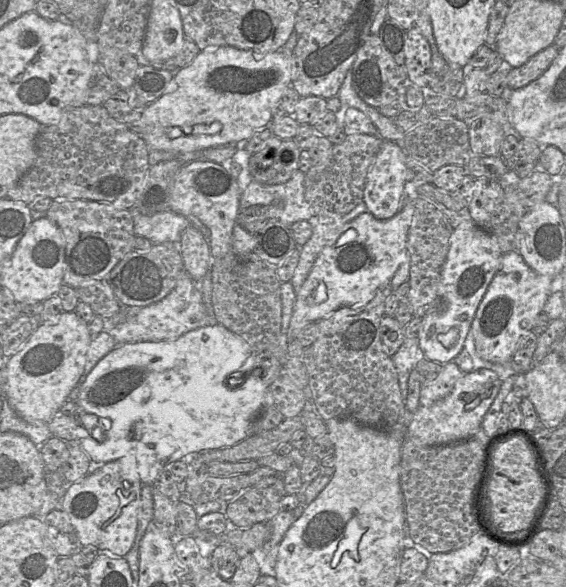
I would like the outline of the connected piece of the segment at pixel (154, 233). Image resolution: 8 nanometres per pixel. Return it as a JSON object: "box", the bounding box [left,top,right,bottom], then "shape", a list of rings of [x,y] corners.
{"box":[128,208,191,244],"shape":[[[135,208],[128,210],[133,217],[135,235],[145,237],[153,244],[179,243],[183,231],[191,225],[187,217],[172,210],[152,215],[144,215]]]}

